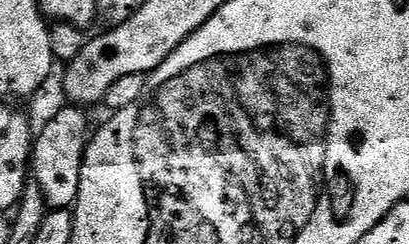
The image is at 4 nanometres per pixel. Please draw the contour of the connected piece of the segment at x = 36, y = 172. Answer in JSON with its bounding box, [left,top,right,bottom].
[31,104,90,210]

